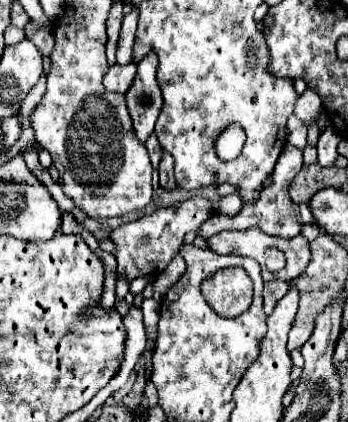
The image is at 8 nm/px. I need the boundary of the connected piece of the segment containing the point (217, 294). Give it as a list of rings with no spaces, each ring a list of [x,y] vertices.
[[[222,268],[216,272],[216,286],[202,286],[202,296],[216,314],[234,318],[250,308],[250,276],[242,268]]]

